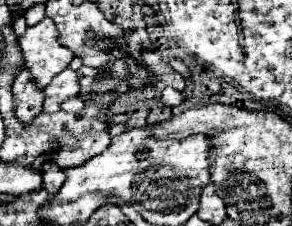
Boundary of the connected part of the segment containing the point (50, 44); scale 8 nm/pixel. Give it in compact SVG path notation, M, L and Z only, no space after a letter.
M43 18L39 24L29 26L17 44L23 50L25 66L31 70L31 78L45 88L51 78L69 66L73 54L59 44L57 28L51 18Z

